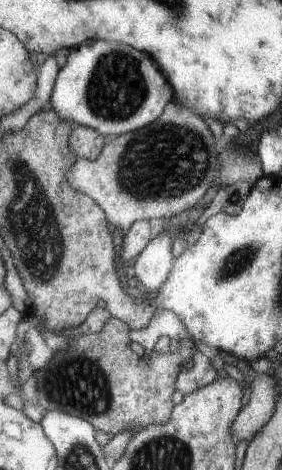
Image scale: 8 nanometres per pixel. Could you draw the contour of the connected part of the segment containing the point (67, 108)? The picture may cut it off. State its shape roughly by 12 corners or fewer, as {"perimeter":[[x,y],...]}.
{"perimeter":[[115,41],[70,50],[49,101],[106,137],[174,97],[152,55]]}

